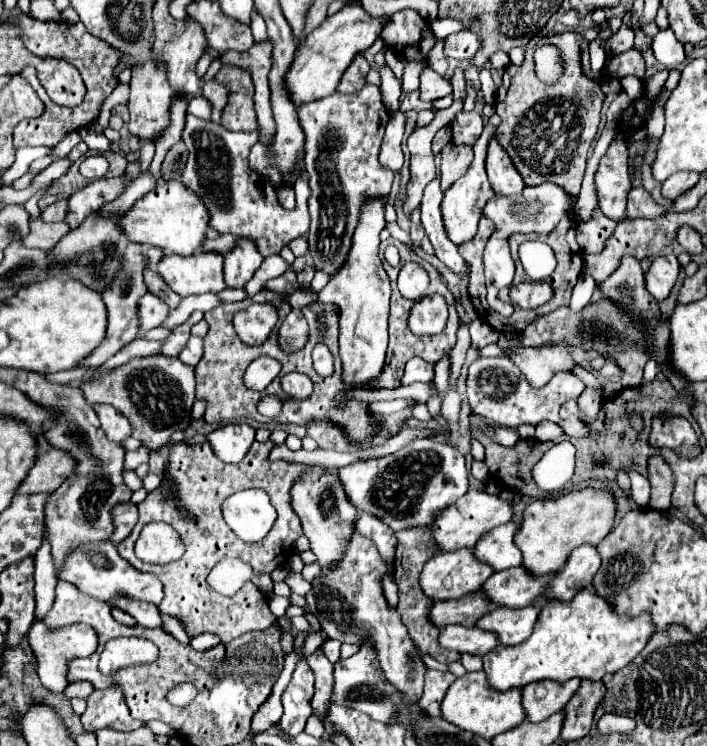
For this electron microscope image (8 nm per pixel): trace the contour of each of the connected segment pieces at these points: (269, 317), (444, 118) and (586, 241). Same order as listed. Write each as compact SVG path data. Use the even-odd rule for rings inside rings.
M251 305L243 311L237 311L233 317L235 333L247 343L247 345L261 345L269 331L277 323L277 313L271 309L271 305Z
M453 103L449 109L437 111L433 123L429 123L427 127L417 127L407 145L411 151L411 179L407 183L407 199L403 203L403 211L405 215L411 215L413 209L419 207L421 197L423 197L423 189L427 187L429 181L433 181L436 177L435 156L431 153L431 141L435 137L435 133L441 127L447 127L451 123L451 117L461 109L461 103Z
M597 207L593 211L593 219L587 223L581 223L577 227L577 243L585 253L599 253L603 251L603 245L607 237L611 237L611 229L615 229L617 221L611 221L601 213Z

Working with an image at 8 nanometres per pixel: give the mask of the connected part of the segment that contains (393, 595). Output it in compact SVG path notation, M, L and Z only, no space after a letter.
M387 575L387 579L383 581L383 589L385 589L387 601L391 601L391 605L397 605L397 585L393 581L393 575Z

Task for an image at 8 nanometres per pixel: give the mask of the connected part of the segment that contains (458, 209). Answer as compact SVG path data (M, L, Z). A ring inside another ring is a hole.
M485 125L479 141L475 143L473 151L475 151L475 159L467 171L467 175L463 175L461 179L457 179L453 183L453 187L449 187L445 191L445 197L443 197L443 203L441 203L441 211L443 211L443 223L445 223L445 231L447 231L447 237L455 243L455 245L461 245L465 241L469 241L471 237L475 237L475 229L479 225L479 219L483 217L481 211L483 211L483 205L487 199L493 197L493 189L489 185L489 181L485 181L485 151L487 151L487 141L493 137L495 133L495 127L493 125Z

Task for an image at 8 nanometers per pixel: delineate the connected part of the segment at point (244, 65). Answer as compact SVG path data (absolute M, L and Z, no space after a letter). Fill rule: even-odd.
M271 43L263 45L253 45L245 53L225 53L221 57L223 65L237 65L239 69L247 69L253 77L255 83L255 113L257 121L263 129L263 145L271 145L267 141L267 133L275 135L275 121L273 121L273 111L271 111L271 89L269 89L269 71L271 71Z

